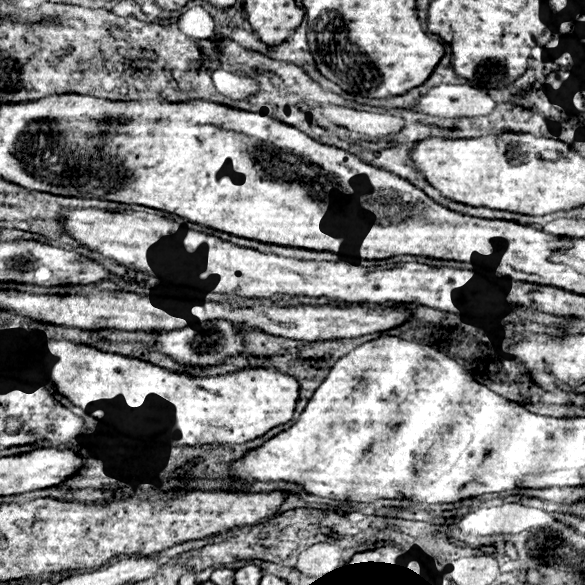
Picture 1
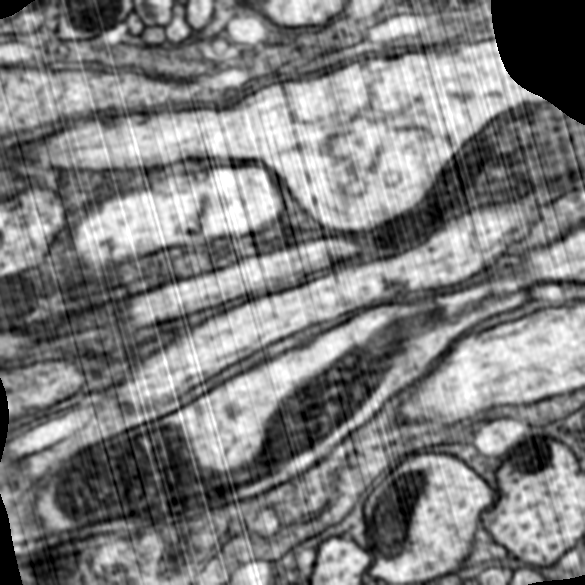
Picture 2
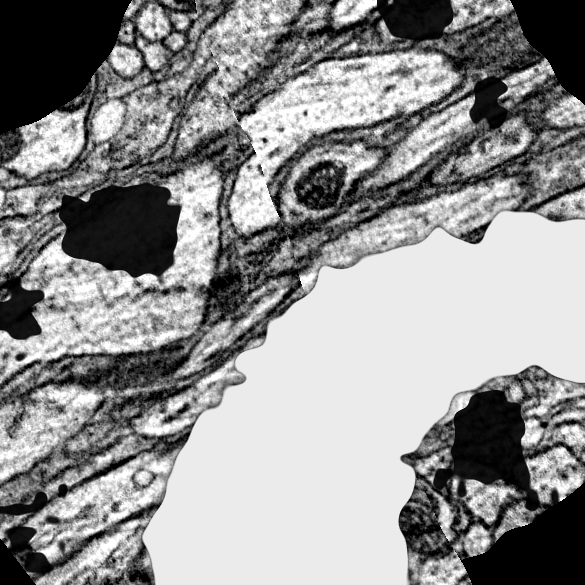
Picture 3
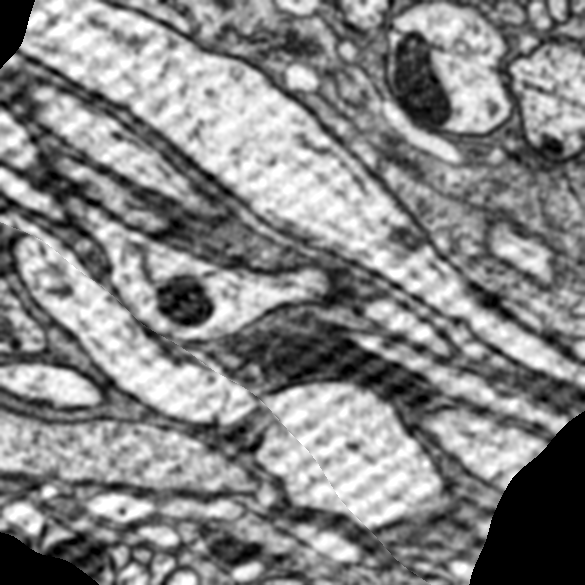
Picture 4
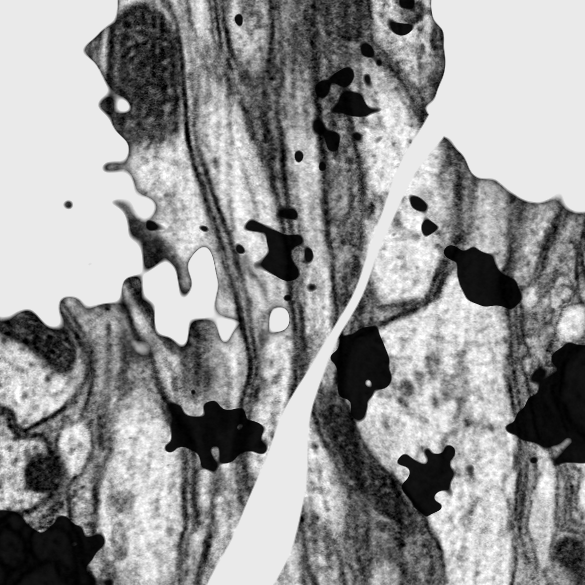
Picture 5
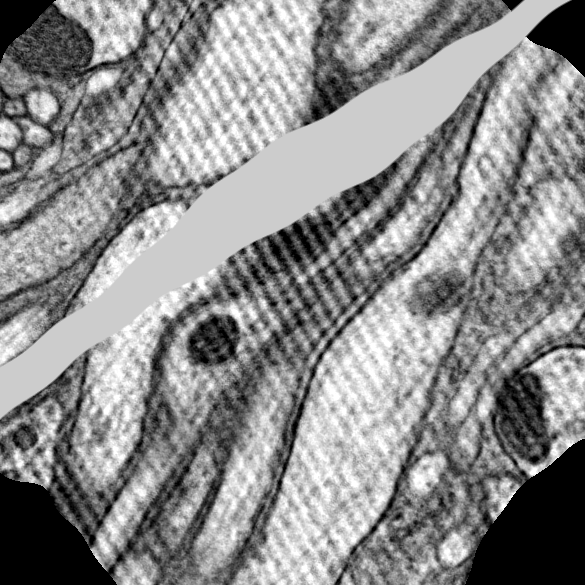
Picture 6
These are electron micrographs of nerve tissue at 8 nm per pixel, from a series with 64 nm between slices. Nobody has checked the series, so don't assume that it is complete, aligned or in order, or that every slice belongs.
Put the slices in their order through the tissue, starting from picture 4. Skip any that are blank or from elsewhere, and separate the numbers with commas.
4, 6, 3, 1, 5, 2

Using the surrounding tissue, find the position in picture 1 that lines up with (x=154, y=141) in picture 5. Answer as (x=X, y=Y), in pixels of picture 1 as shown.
(x=150, y=171)

